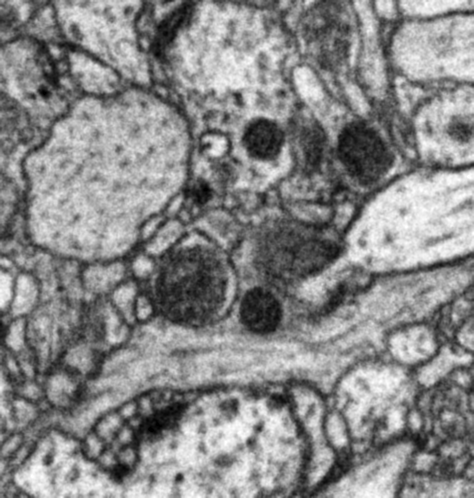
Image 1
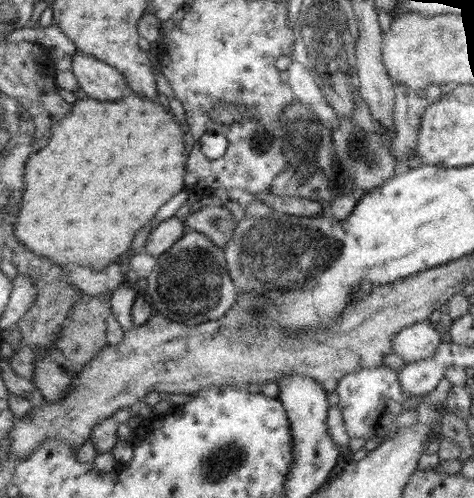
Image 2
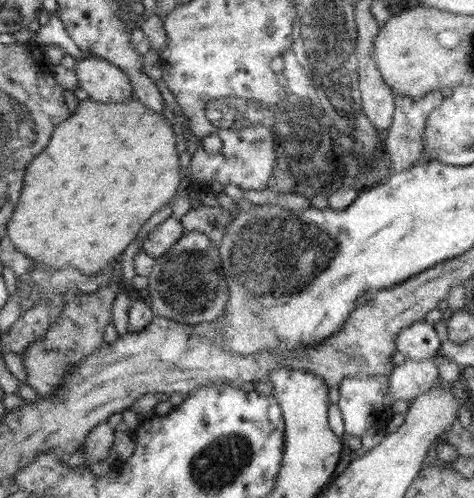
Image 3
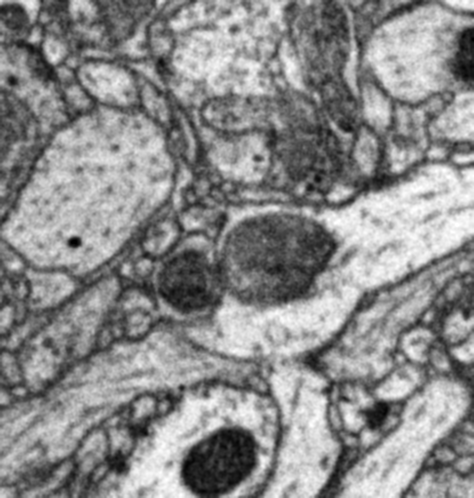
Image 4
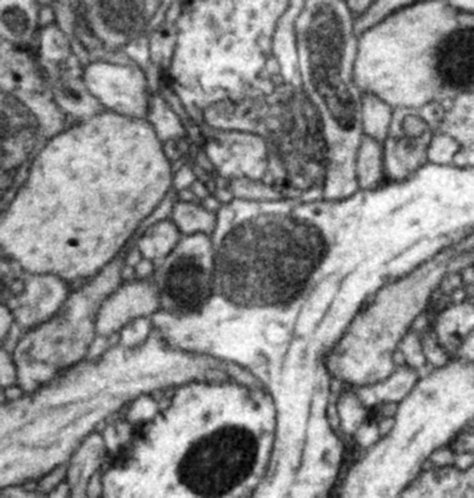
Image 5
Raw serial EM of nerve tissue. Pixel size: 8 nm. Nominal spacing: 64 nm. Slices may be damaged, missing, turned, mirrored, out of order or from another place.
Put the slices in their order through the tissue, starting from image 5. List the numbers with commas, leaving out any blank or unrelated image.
5, 4, 3, 2, 1

